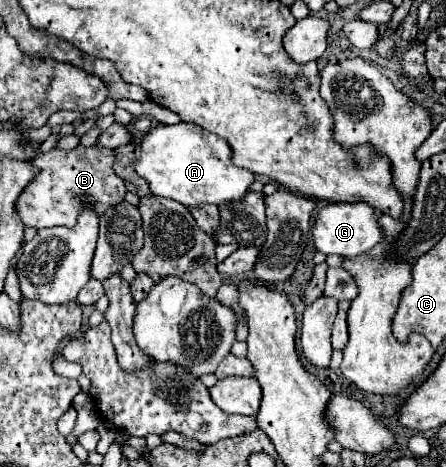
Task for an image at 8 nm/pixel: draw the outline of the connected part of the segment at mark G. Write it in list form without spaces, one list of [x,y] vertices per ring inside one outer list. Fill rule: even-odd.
[[[363,201],[355,203],[329,203],[323,207],[315,219],[313,225],[313,243],[317,251],[329,255],[341,255],[341,257],[355,257],[367,253],[373,245],[377,245],[383,237],[383,231],[377,223],[377,209]]]

